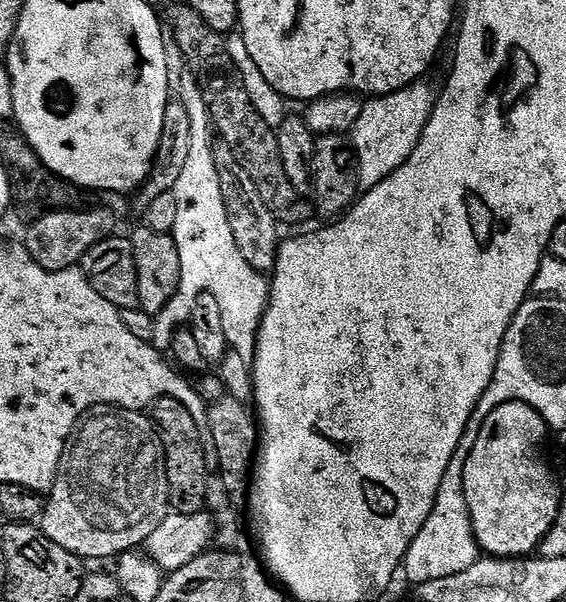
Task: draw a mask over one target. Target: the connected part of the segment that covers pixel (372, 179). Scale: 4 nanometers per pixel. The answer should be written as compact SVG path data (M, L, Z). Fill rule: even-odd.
M419 82L409 84L399 92L365 101L356 127L359 189L374 188L400 166L404 166L404 162L420 142L424 126L434 109L435 99L435 89L430 89L426 82Z

